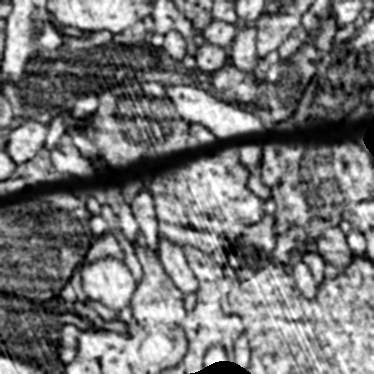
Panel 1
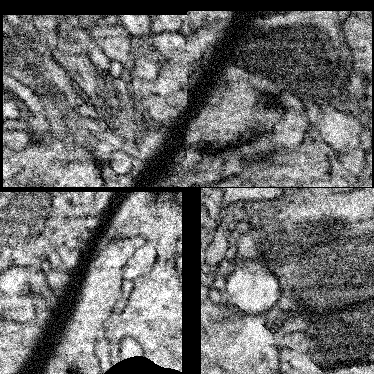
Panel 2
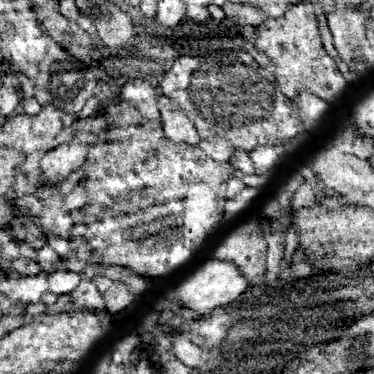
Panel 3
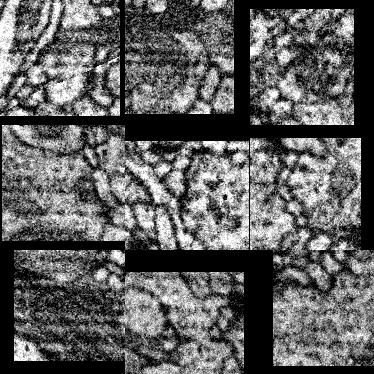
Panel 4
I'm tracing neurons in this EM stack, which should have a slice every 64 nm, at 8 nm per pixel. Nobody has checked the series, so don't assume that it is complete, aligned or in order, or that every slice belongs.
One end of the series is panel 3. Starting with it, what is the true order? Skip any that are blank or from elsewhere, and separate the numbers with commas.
3, 4, 1, 2

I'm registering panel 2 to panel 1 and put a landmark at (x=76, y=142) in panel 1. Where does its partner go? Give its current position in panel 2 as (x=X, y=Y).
(x=275, y=119)

